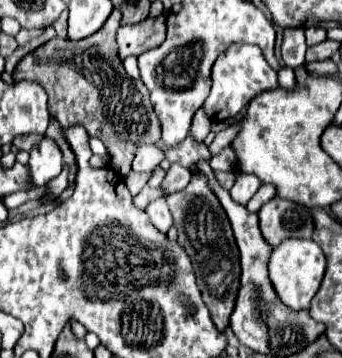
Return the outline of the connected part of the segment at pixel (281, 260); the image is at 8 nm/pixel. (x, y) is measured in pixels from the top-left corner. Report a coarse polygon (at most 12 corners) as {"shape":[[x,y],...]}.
{"shape":[[285,239],[269,279],[291,309],[309,309],[325,273],[311,239]]}

